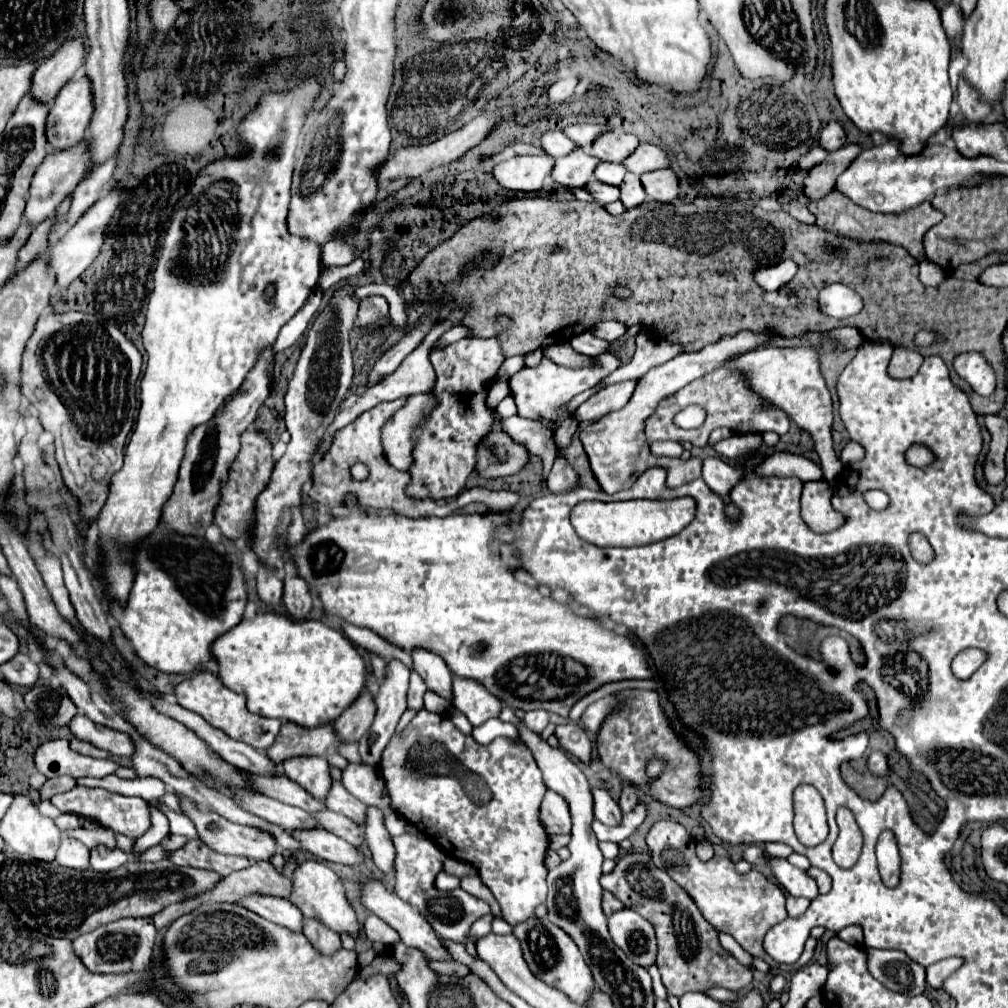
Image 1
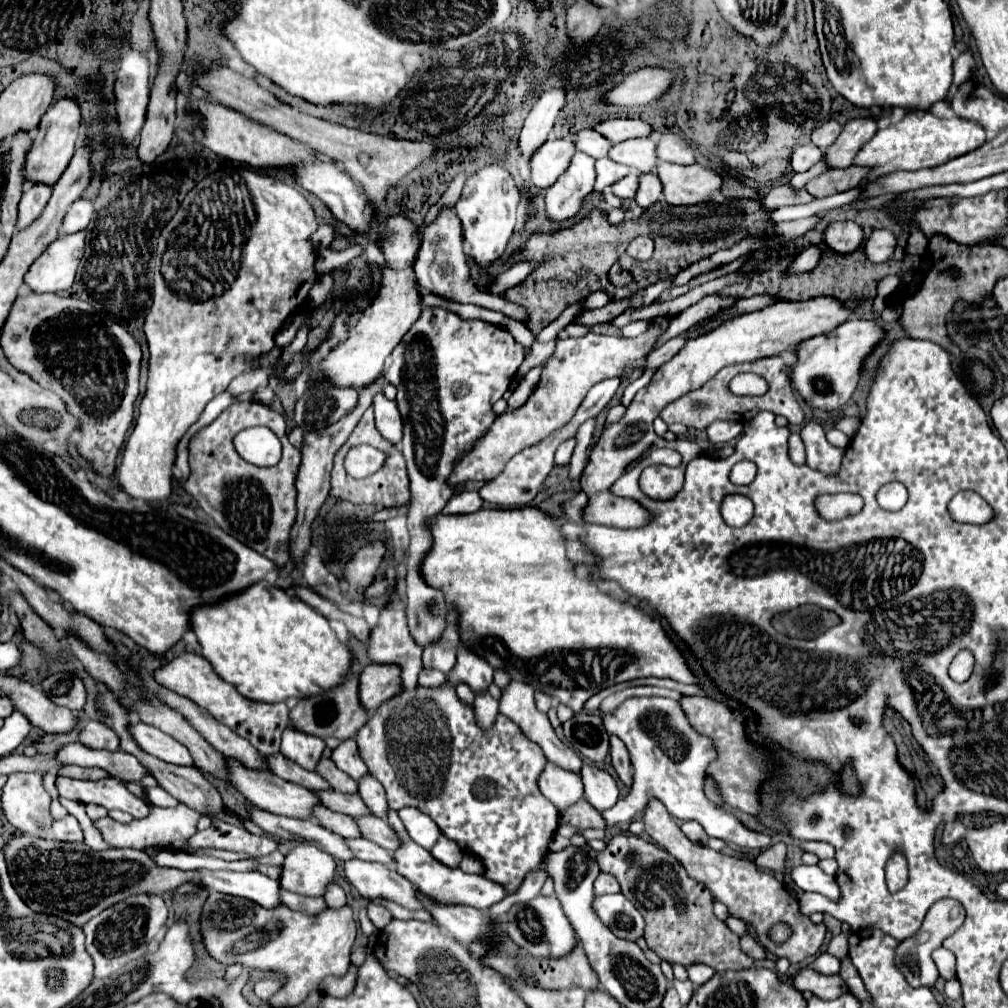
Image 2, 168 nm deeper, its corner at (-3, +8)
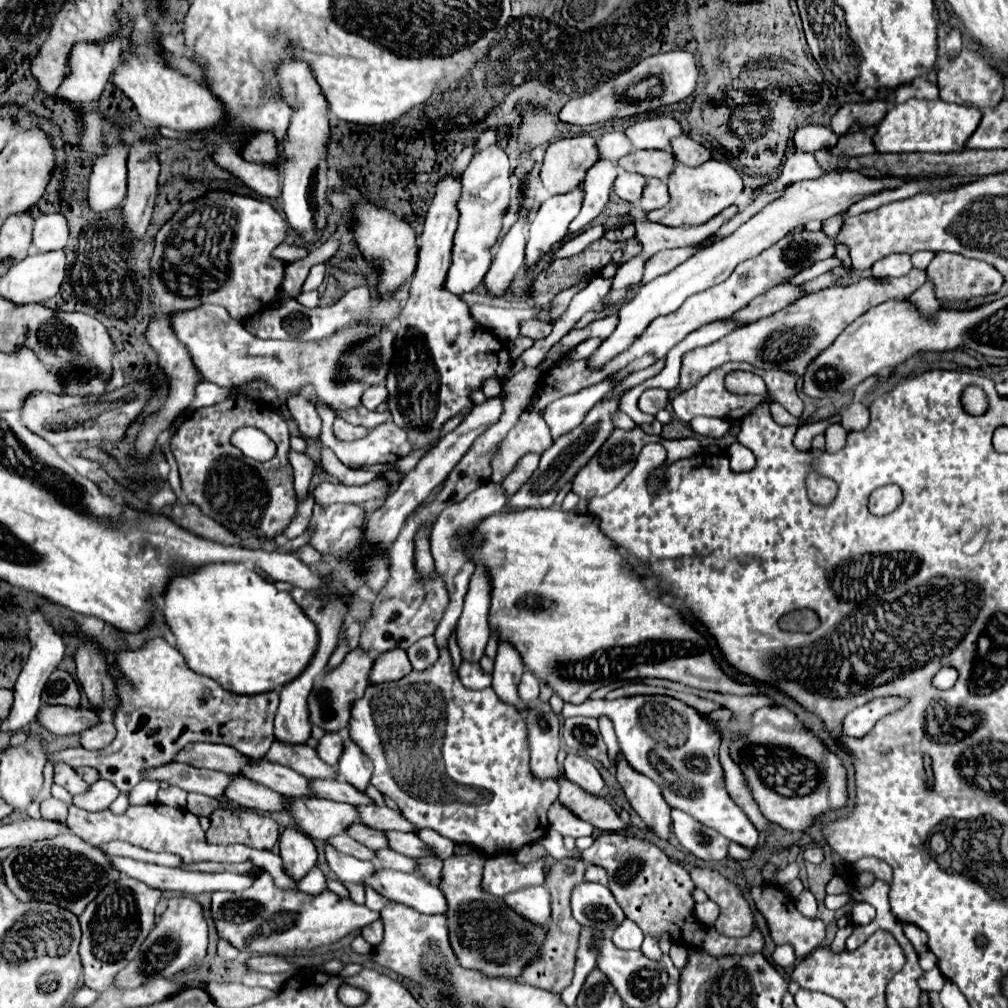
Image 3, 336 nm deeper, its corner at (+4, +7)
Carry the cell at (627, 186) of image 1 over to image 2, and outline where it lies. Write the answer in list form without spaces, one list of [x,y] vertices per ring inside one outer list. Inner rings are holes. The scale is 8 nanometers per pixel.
[[[653,172],[651,174],[641,174],[639,176],[639,190],[635,194],[635,202],[641,208],[647,208],[653,202],[659,202],[661,198],[663,198],[663,192],[661,192],[659,178]]]

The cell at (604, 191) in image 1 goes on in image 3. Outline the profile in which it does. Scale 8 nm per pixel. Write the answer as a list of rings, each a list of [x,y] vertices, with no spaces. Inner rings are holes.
[[[620,169],[618,177],[614,181],[614,189],[620,199],[624,199],[628,203],[636,203],[640,199],[640,195],[644,193],[644,183],[648,183],[646,177]]]

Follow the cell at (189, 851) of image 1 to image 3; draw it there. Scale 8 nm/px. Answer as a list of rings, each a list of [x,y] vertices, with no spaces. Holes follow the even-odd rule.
[[[218,807],[210,815],[210,829],[206,837],[210,843],[218,845],[244,843],[254,849],[270,851],[278,843],[278,823],[268,815],[258,815],[240,807]]]

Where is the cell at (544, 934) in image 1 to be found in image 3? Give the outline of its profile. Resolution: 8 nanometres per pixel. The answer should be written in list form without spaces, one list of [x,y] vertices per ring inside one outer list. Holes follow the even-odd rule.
[[[544,885],[522,887],[520,891],[508,893],[504,901],[508,907],[536,925],[548,925],[550,921],[550,895]]]

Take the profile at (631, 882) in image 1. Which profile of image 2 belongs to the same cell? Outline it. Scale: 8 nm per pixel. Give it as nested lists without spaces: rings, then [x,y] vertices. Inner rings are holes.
[[[617,834],[609,840],[607,850],[597,854],[597,864],[601,872],[613,874],[619,880],[621,892],[643,914],[647,922],[645,942],[661,960],[683,968],[707,964],[715,972],[753,966],[753,960],[739,948],[737,934],[715,918],[709,890],[691,880],[683,866],[653,842],[633,834]]]

